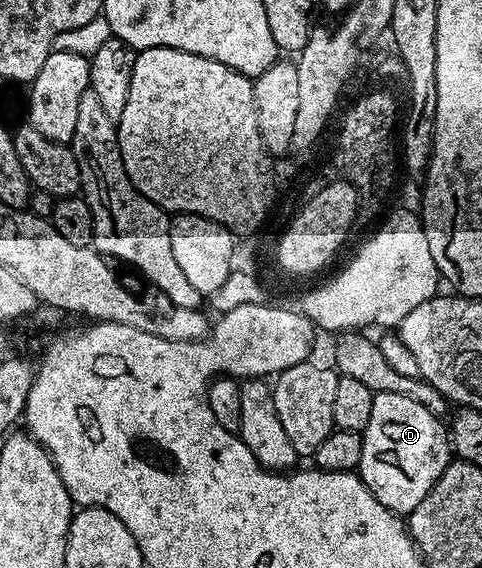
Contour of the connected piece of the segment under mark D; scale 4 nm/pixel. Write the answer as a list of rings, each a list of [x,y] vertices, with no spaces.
[[[387,390],[375,393],[372,400],[372,417],[368,420],[368,428],[361,433],[362,451],[356,473],[370,489],[372,496],[376,496],[376,500],[393,514],[409,516],[416,504],[420,504],[420,500],[424,500],[424,496],[432,492],[432,484],[436,484],[436,480],[440,480],[442,473],[450,466],[452,447],[447,427],[442,421],[439,415],[428,412],[424,404],[412,400],[412,396],[400,396],[400,392]]]

